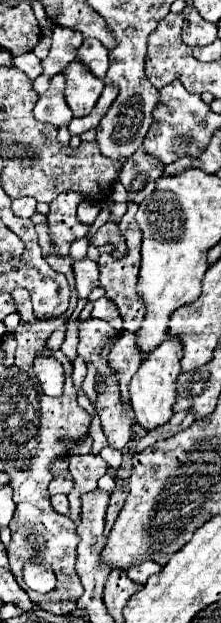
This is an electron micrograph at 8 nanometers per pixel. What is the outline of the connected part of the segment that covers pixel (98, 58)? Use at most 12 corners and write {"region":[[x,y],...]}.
{"region":[[85,39],[75,59],[105,79],[109,51],[101,41]]}

